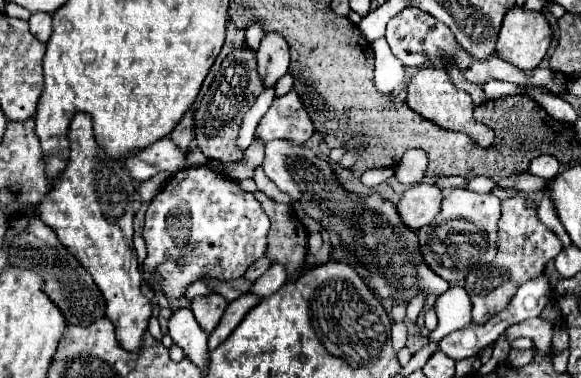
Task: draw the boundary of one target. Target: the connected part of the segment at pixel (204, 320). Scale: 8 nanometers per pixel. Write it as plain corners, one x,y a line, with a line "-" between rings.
207,294
207,296
195,296
191,300
191,310
195,314
195,320
199,322
199,326
211,334
215,330
215,326
219,324
223,312
227,308
227,300
219,294

